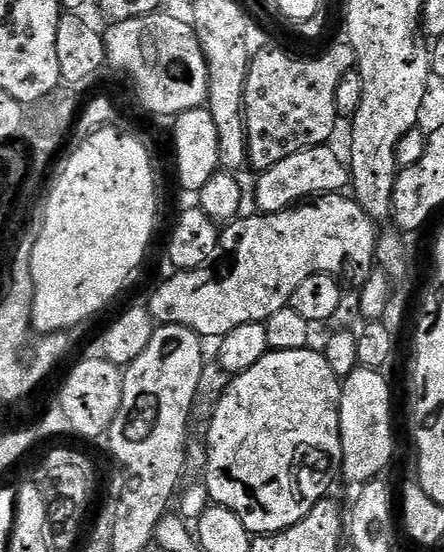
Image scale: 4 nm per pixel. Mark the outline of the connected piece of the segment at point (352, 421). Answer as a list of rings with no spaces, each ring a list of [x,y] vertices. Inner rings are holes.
[[[356,369],[350,372],[350,374],[341,382],[341,401],[337,407],[337,415],[339,416],[339,432],[341,433],[341,461],[339,463],[339,474],[346,478],[349,482],[357,482],[356,484],[364,484],[366,482],[372,482],[380,479],[381,474],[389,466],[389,461],[393,458],[393,406],[389,403],[389,386],[385,383],[386,375],[379,370],[363,370]]]

